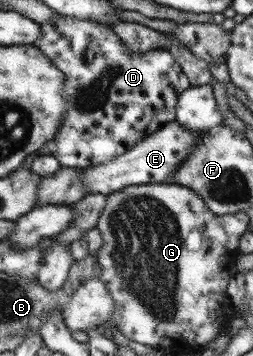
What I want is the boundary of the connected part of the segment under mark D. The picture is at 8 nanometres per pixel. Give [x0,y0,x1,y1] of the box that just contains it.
[35,16,189,168]

